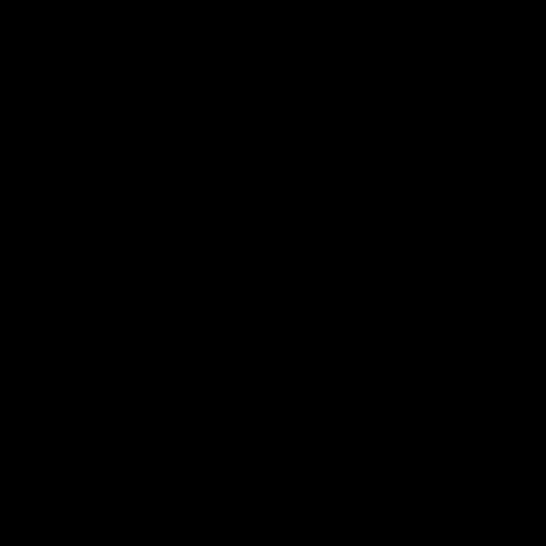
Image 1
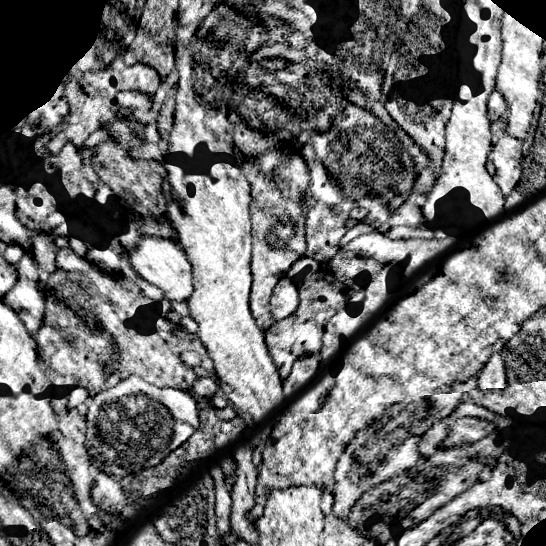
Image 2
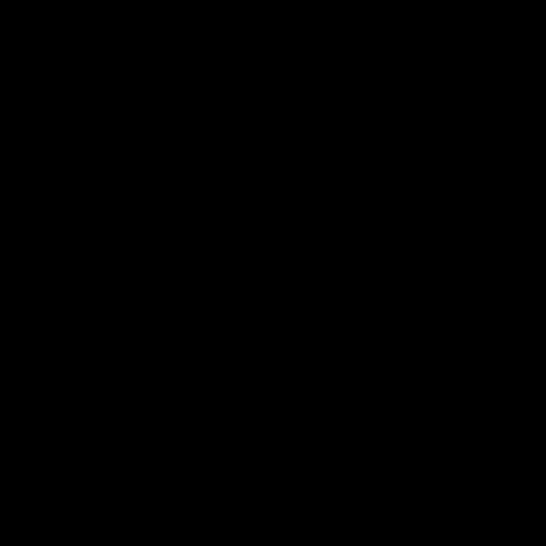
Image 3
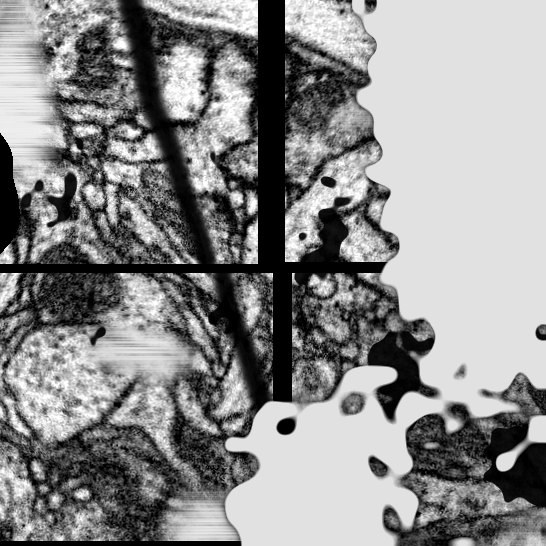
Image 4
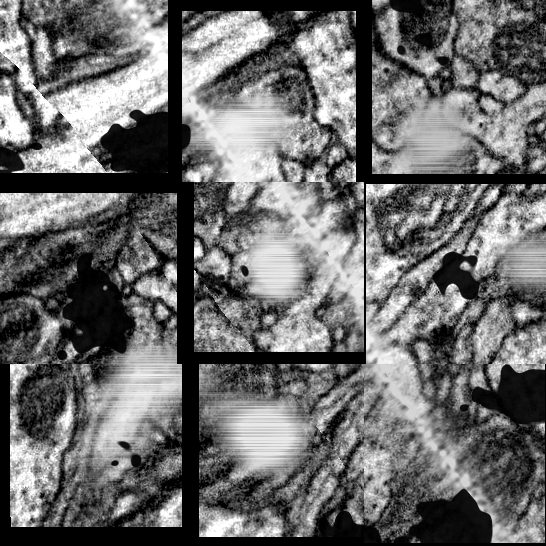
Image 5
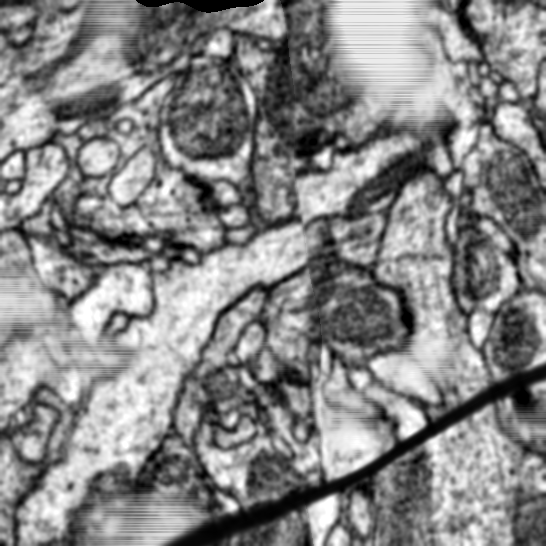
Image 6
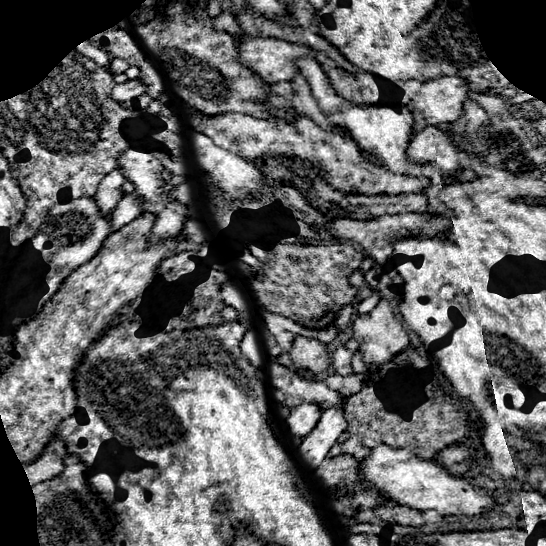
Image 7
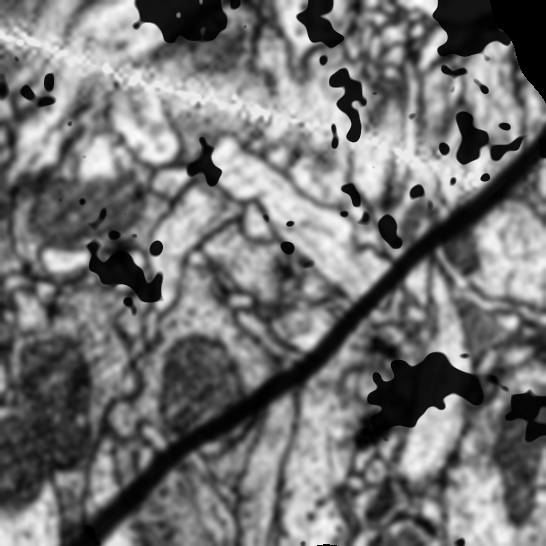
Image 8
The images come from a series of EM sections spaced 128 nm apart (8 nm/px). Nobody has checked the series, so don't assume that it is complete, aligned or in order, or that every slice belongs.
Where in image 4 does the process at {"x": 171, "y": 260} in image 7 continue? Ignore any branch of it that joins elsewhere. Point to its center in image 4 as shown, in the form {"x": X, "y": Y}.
{"x": 332, "y": 121}

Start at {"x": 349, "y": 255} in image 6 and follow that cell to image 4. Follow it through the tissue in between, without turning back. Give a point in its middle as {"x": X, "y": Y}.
{"x": 319, "y": 284}

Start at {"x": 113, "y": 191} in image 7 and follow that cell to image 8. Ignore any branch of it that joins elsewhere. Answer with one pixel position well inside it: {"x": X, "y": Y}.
{"x": 391, "y": 35}

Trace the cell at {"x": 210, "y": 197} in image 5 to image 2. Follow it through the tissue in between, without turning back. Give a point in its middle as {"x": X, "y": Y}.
{"x": 91, "y": 300}

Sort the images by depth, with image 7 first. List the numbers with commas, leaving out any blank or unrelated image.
7, 5, 4, 8, 2, 6

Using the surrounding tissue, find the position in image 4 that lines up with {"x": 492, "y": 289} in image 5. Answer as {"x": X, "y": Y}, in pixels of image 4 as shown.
{"x": 128, "y": 301}

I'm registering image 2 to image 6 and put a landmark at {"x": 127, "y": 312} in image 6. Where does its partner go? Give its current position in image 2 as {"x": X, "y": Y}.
{"x": 163, "y": 240}

